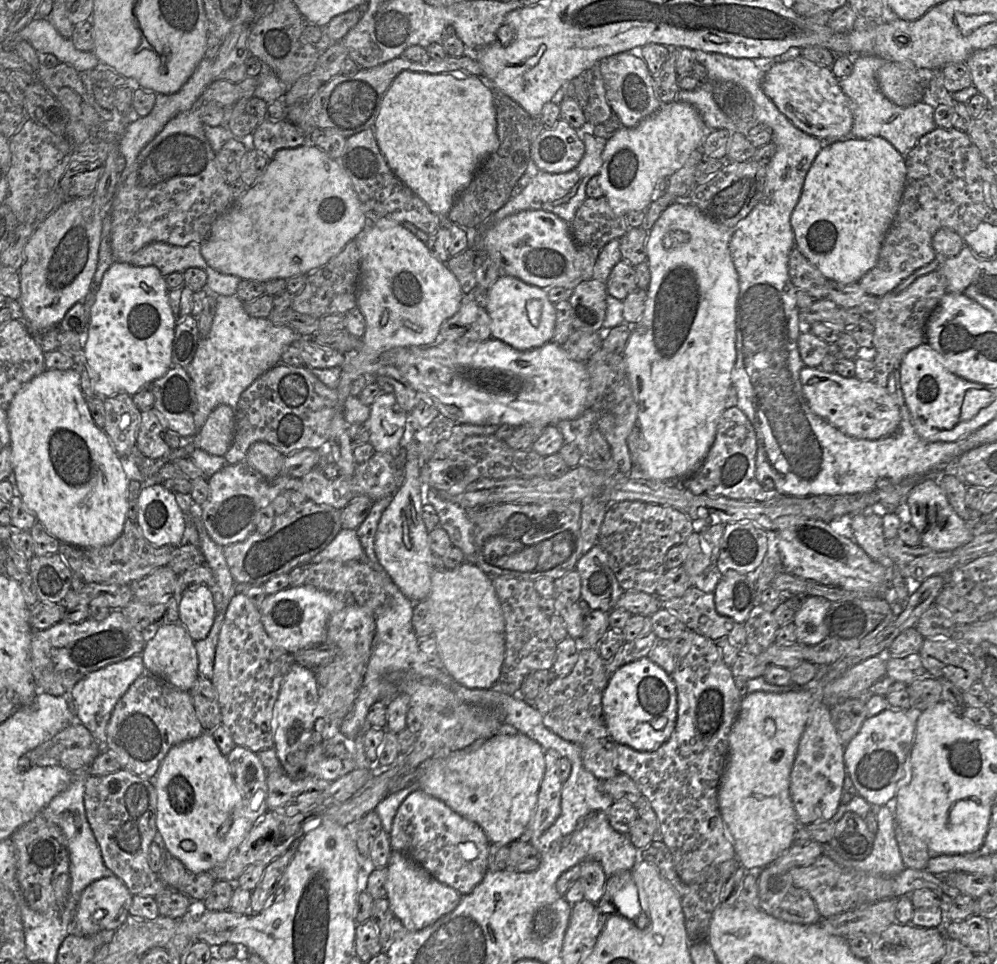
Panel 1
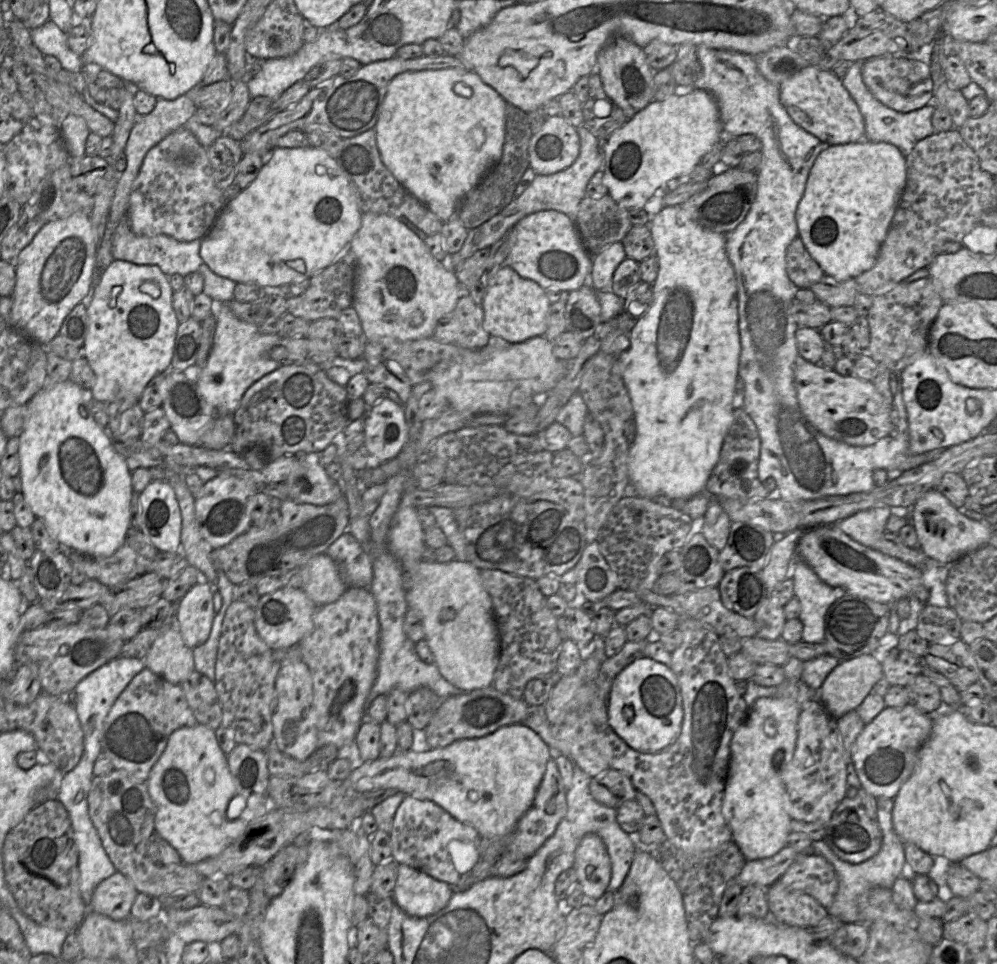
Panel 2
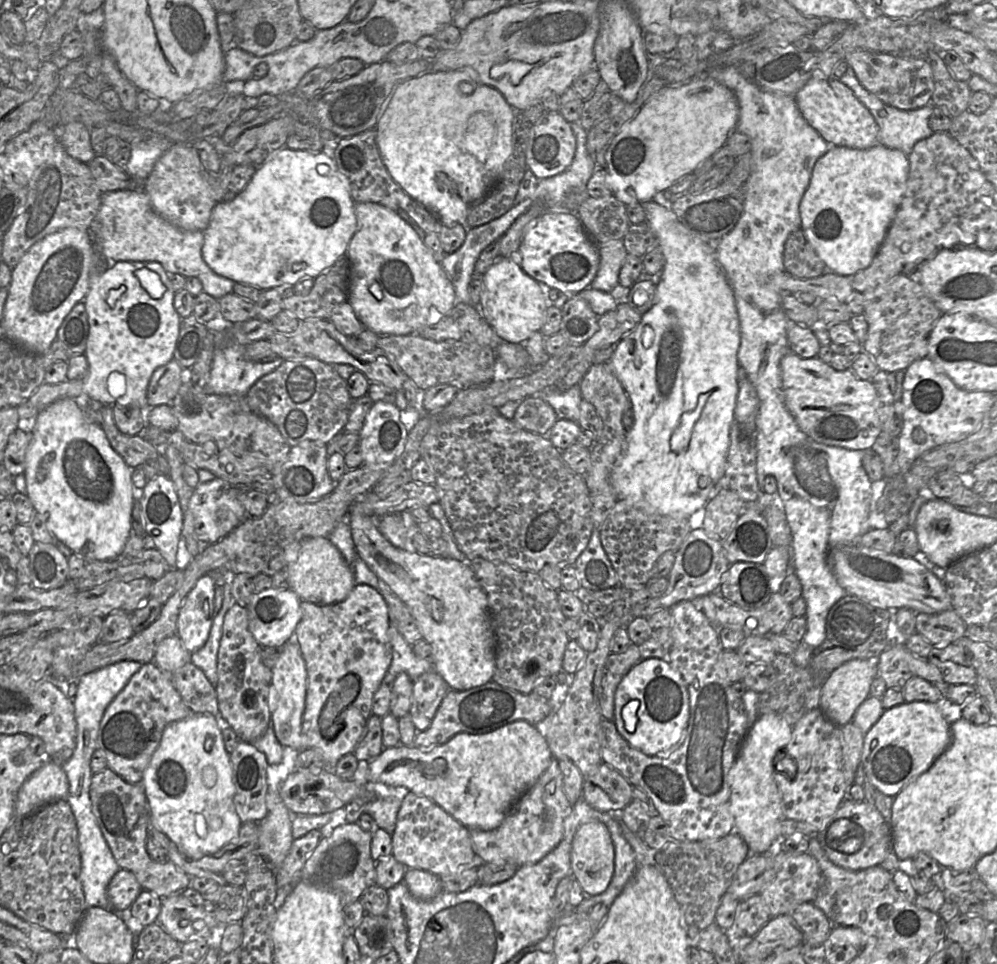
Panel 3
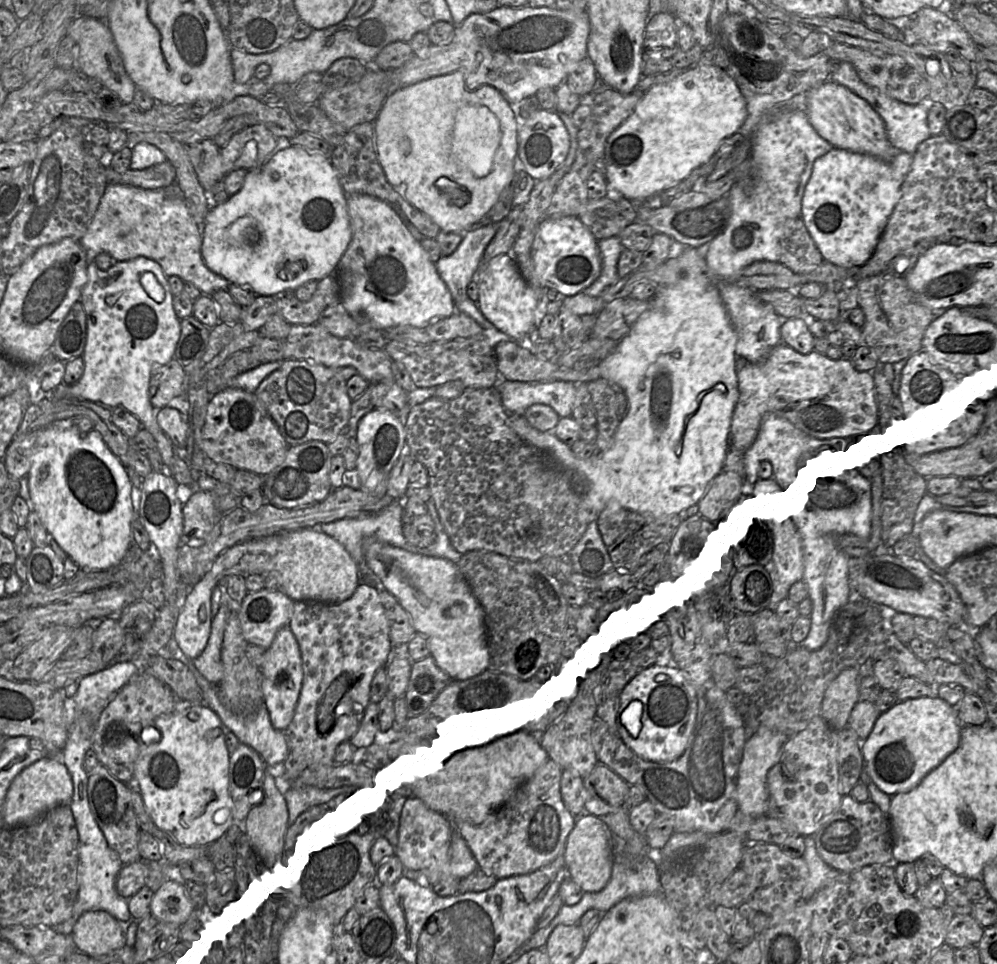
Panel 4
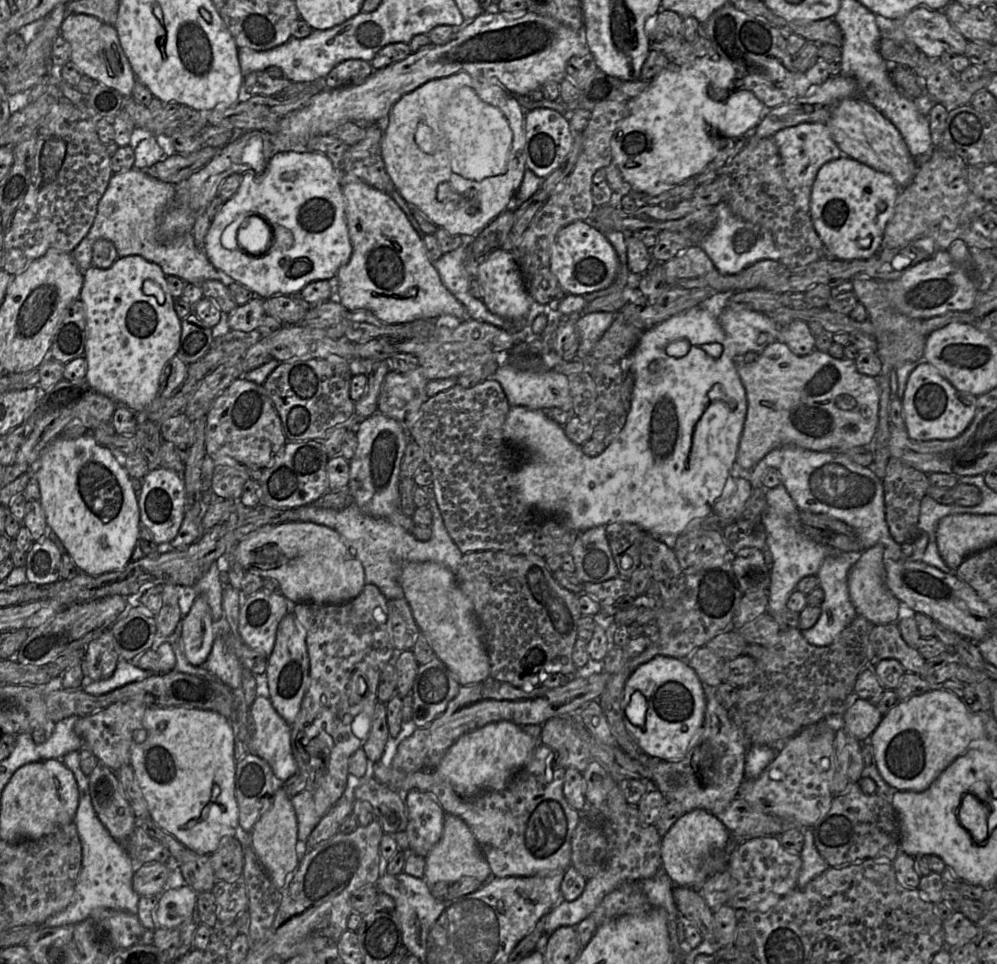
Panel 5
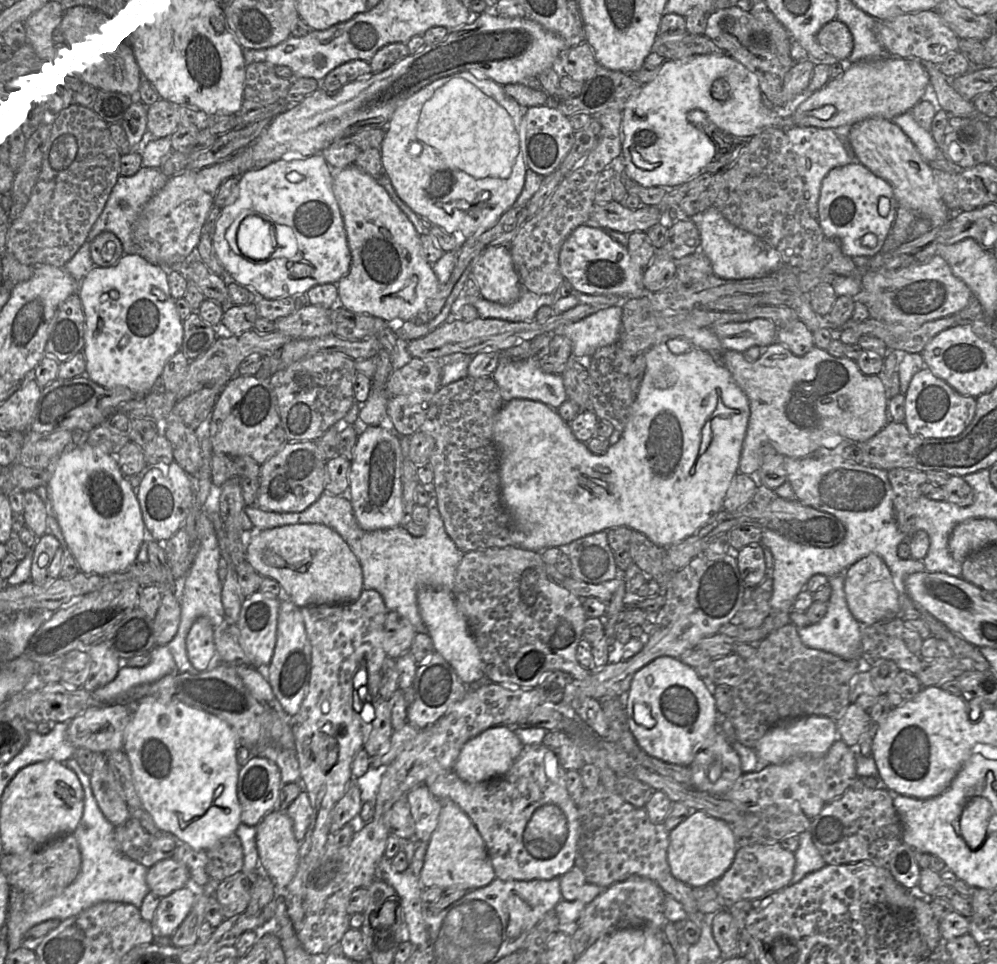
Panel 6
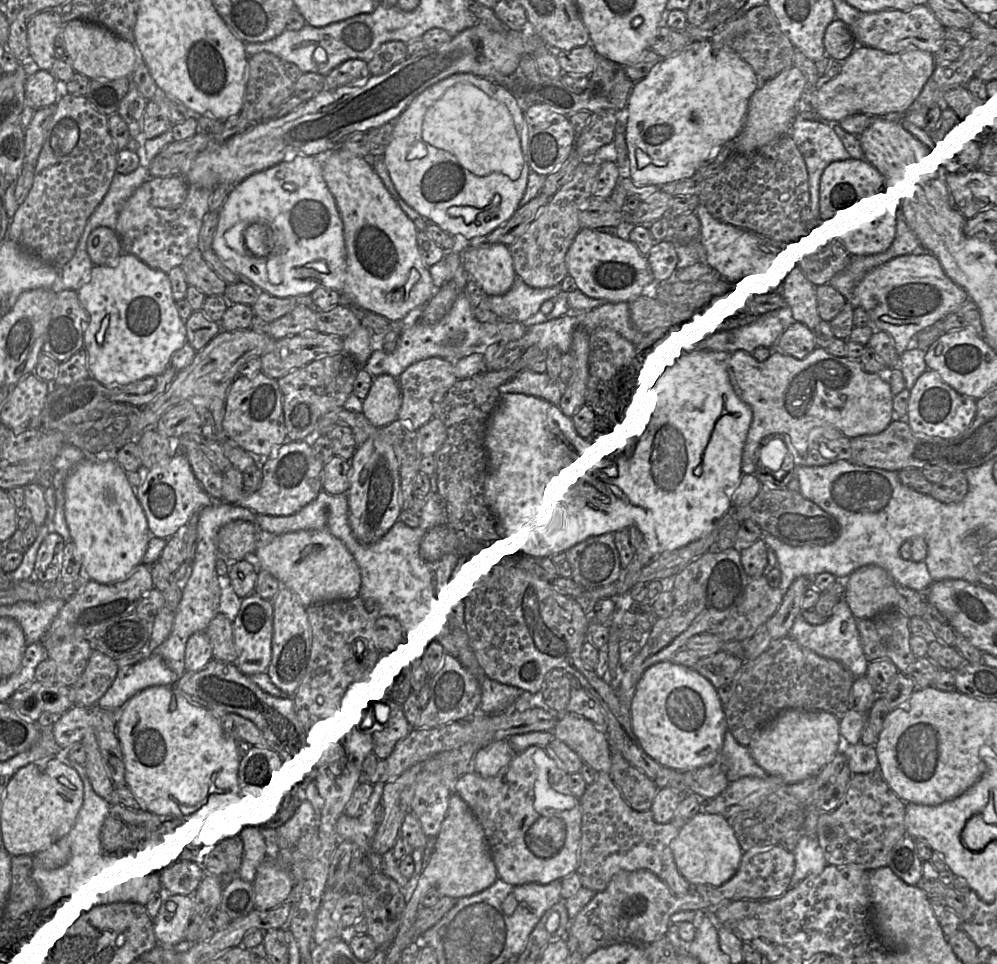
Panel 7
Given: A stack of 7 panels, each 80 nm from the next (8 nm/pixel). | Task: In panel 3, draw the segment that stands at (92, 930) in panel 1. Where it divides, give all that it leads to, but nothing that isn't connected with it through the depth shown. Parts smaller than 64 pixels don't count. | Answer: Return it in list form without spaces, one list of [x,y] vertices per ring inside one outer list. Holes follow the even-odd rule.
[[[119,870],[108,885],[111,909],[119,912],[131,908],[142,890],[142,886],[131,871]]]

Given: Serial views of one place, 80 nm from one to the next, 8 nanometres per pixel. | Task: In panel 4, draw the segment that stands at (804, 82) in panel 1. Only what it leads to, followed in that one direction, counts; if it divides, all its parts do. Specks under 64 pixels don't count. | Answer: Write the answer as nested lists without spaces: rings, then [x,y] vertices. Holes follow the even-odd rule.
[[[828,80],[806,93],[806,113],[818,134],[834,148],[891,160],[901,151],[887,137],[885,124],[871,105],[847,87]]]

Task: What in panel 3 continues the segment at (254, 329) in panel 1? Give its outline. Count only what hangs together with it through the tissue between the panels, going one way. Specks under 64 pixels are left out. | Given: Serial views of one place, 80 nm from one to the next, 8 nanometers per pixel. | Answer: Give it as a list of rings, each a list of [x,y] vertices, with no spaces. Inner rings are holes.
[[[230,332],[215,334],[215,350],[206,391],[217,395],[245,396],[258,379],[277,369],[284,361],[277,358],[271,362],[258,363],[245,358],[247,345],[240,344]]]

